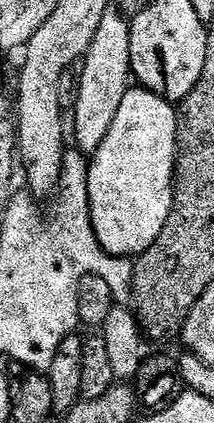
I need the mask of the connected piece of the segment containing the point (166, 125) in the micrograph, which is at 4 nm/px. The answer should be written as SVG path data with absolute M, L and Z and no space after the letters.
M146 88L128 89L125 100L121 100L121 108L117 112L117 116L113 120L113 128L109 128L109 136L105 136L105 140L101 144L101 148L90 159L90 170L88 172L88 200L91 209L91 224L95 229L100 244L110 255L116 259L122 260L132 254L138 256L145 253L154 242L157 236L161 236L161 232L165 228L165 224L169 220L170 212L174 208L175 200L175 181L176 181L176 159L181 153L181 118L177 113L176 107L168 102L161 94L154 94L153 91Z

